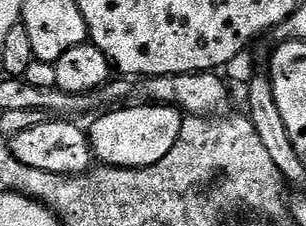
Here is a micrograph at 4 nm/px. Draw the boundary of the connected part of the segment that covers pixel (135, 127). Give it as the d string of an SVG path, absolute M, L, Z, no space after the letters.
M166 104L143 105L145 108L120 106L105 111L91 121L90 143L92 155L101 165L113 168L145 168L162 162L170 154L170 146L178 142L182 116L177 109Z

